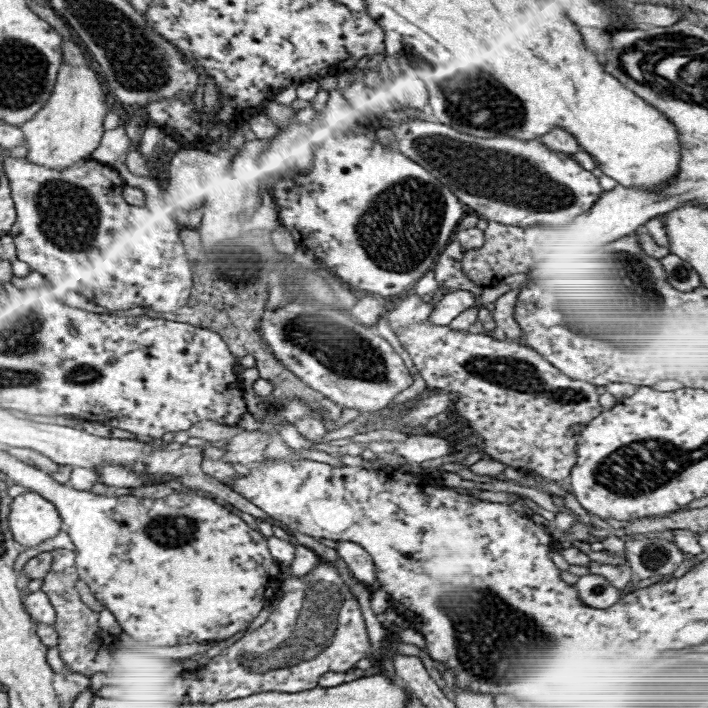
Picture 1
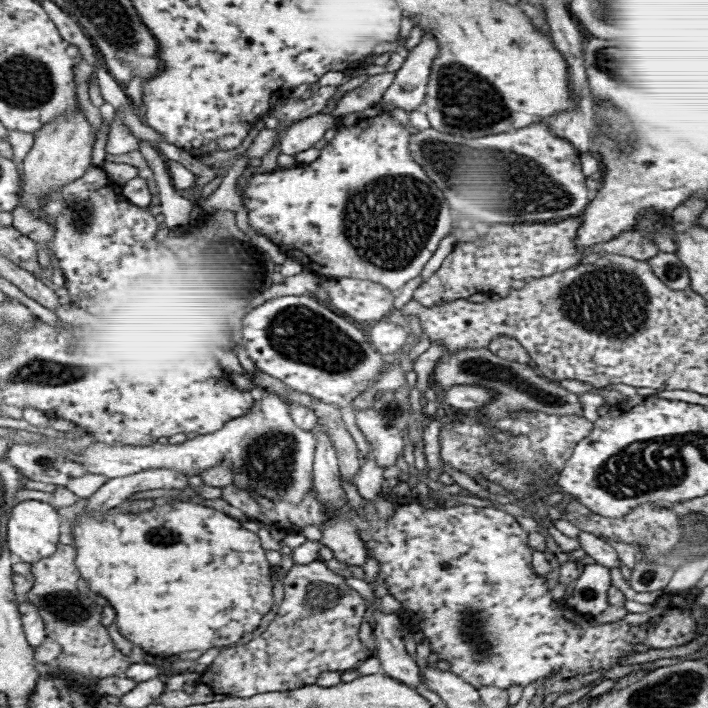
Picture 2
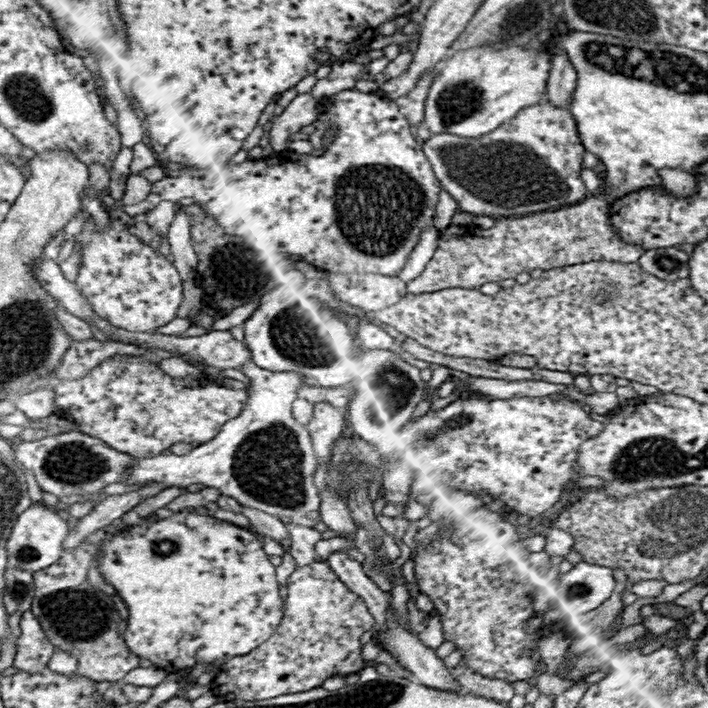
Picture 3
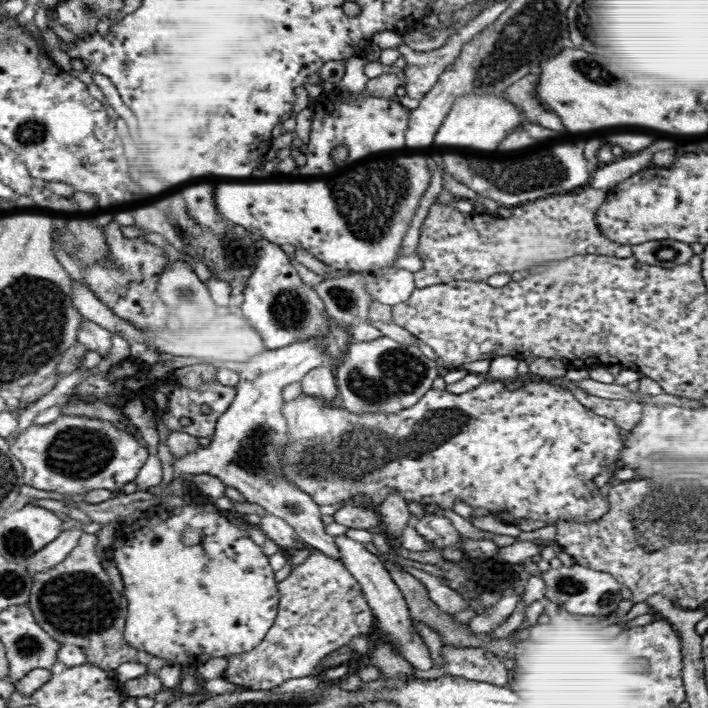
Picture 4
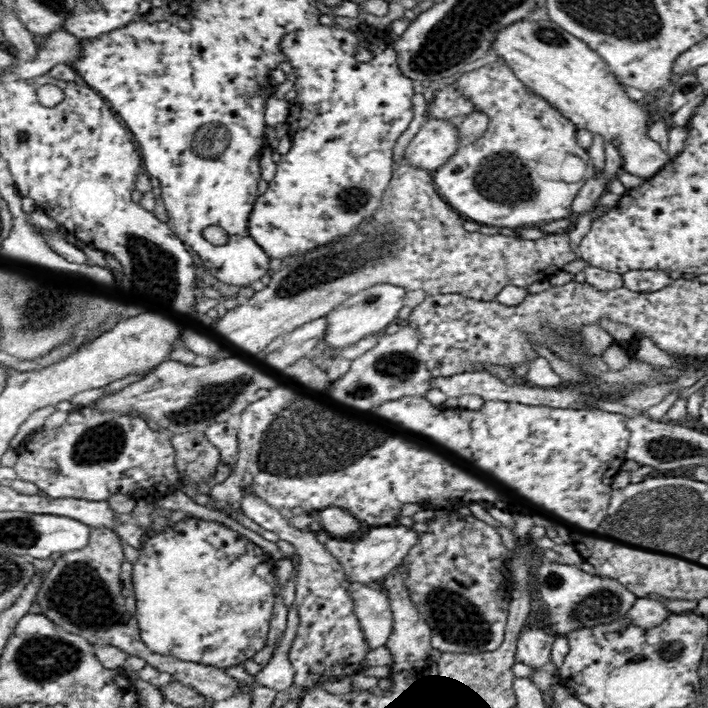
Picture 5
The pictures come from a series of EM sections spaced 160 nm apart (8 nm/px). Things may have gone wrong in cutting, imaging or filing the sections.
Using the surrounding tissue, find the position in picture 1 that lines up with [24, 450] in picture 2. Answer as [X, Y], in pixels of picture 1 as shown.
[30, 446]

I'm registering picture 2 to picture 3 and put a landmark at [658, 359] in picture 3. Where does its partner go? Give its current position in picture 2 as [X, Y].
[662, 363]

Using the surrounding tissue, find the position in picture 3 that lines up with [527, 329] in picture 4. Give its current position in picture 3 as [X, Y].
[524, 334]

